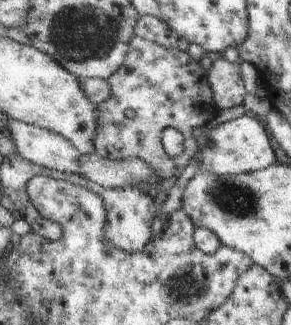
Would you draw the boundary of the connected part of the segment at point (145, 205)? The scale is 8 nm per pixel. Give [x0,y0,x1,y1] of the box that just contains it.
[69,177,157,252]

